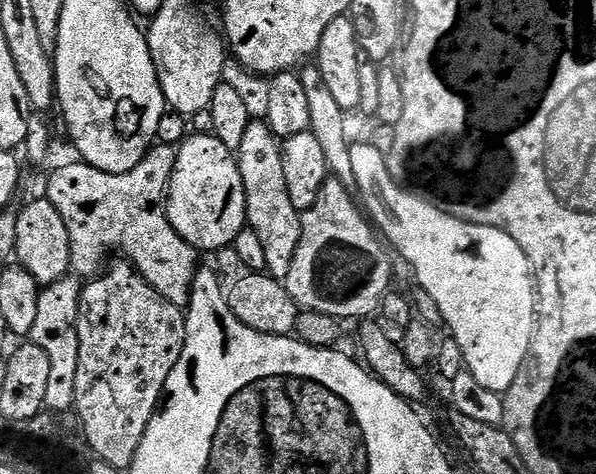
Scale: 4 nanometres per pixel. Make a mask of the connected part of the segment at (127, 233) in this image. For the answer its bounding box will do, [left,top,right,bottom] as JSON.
[45,145,199,308]

